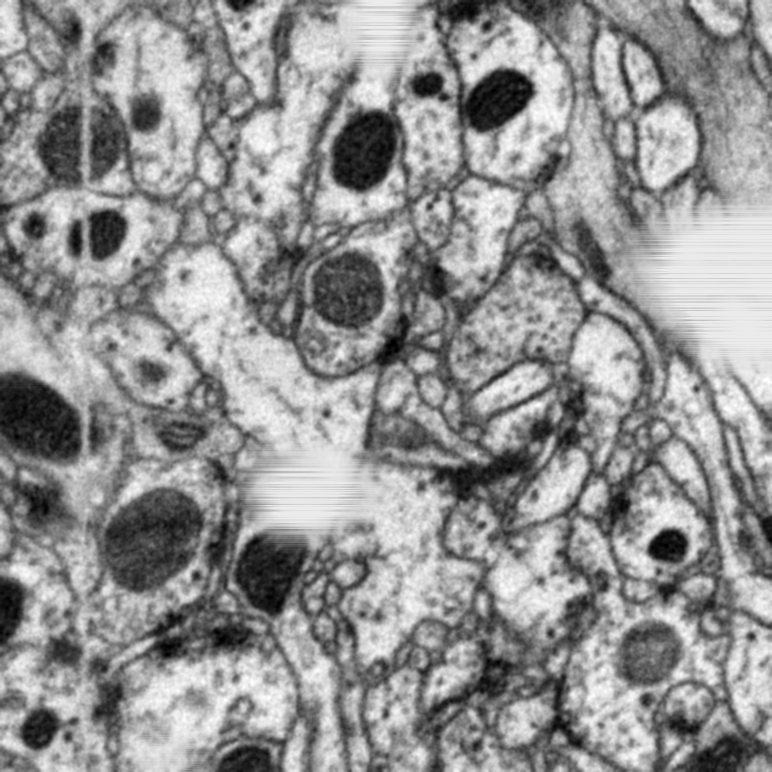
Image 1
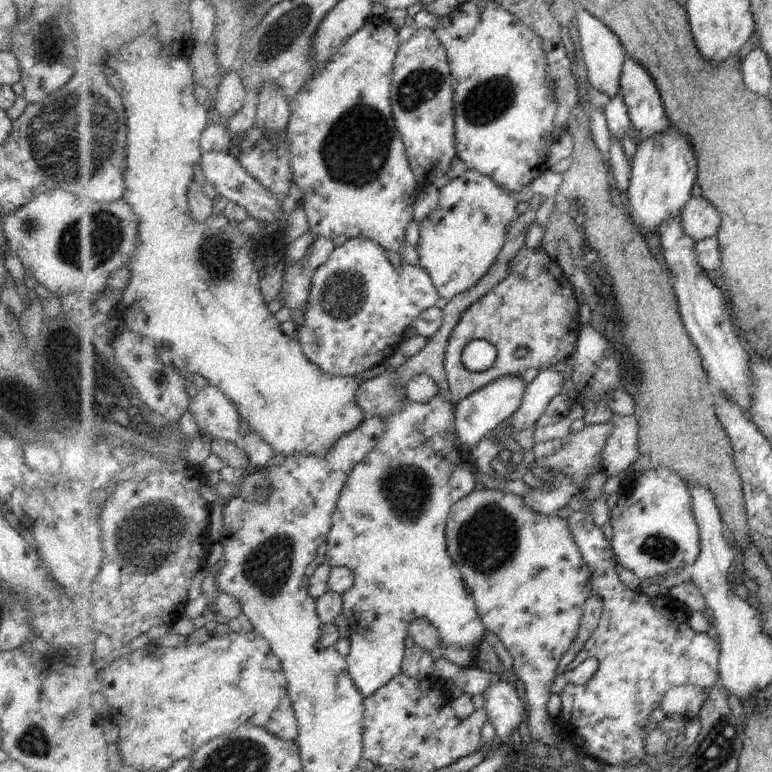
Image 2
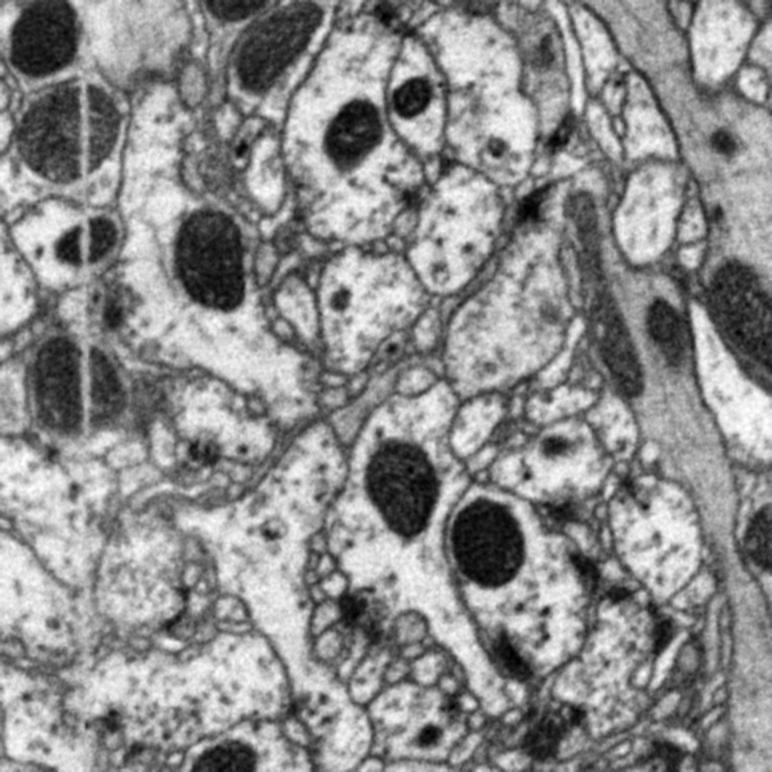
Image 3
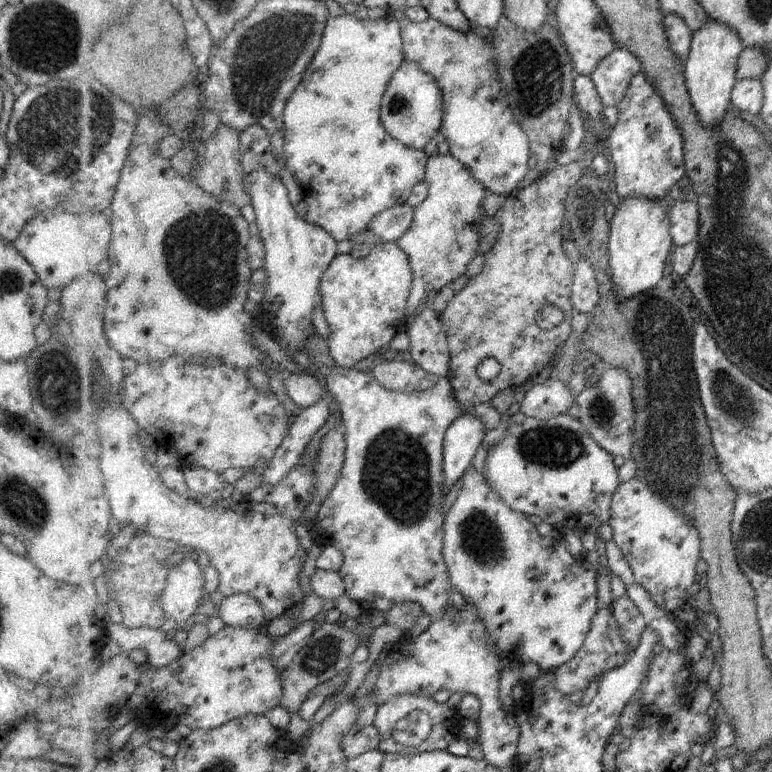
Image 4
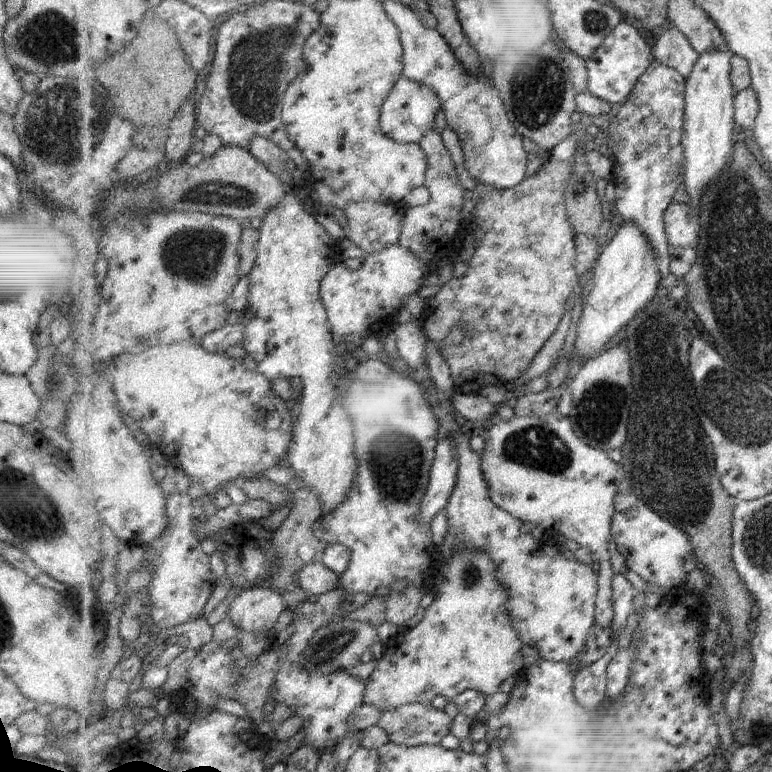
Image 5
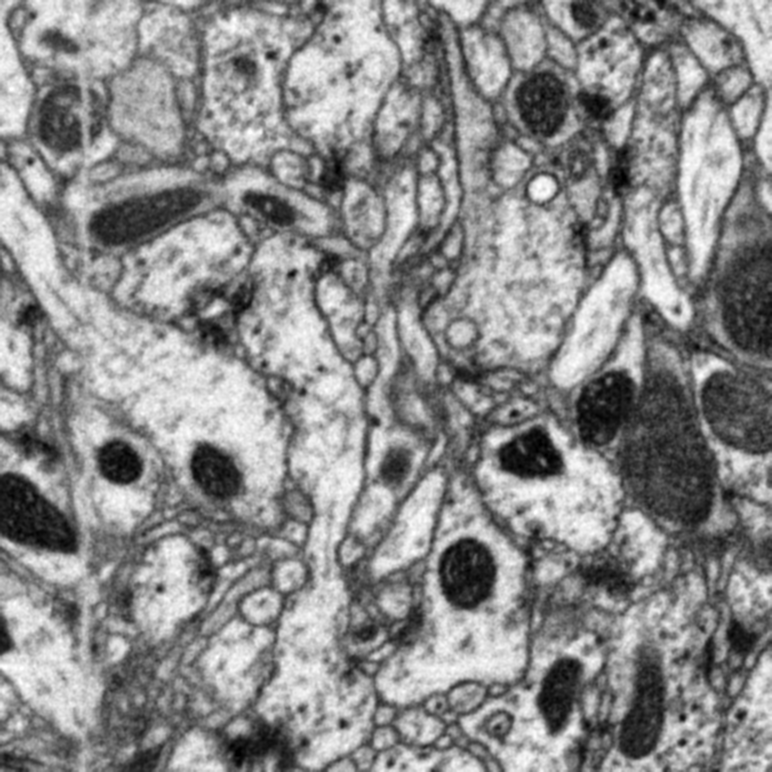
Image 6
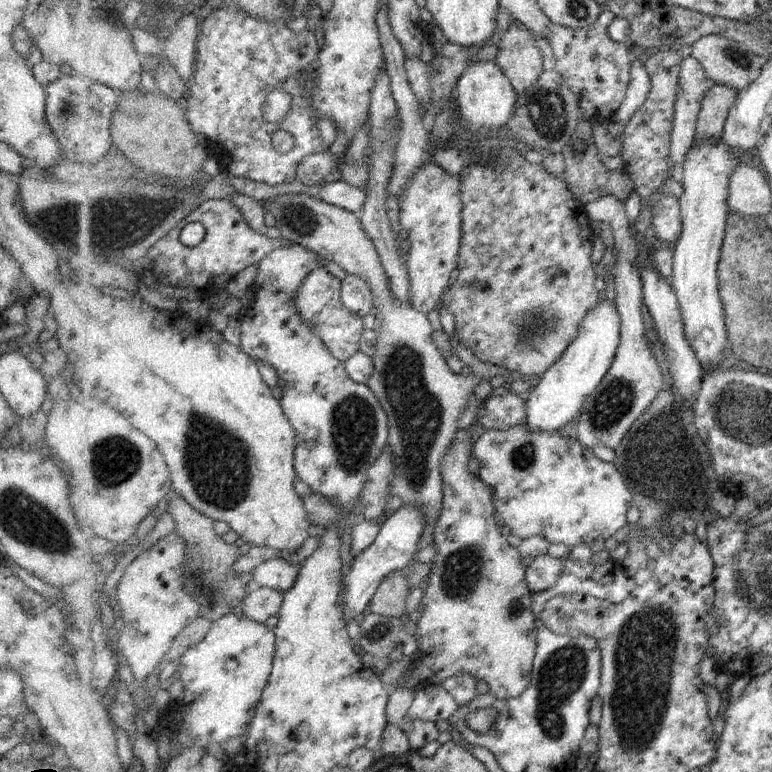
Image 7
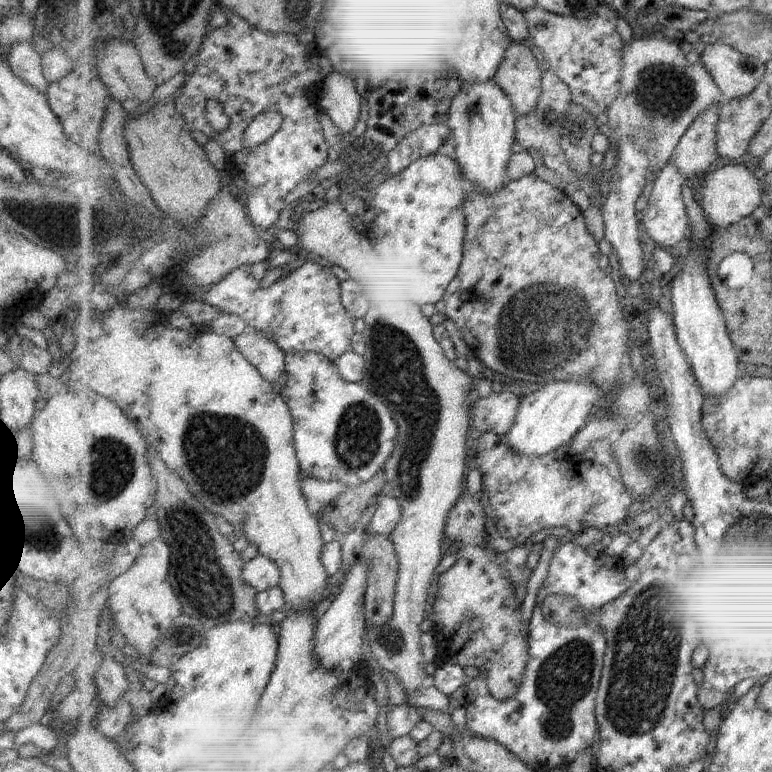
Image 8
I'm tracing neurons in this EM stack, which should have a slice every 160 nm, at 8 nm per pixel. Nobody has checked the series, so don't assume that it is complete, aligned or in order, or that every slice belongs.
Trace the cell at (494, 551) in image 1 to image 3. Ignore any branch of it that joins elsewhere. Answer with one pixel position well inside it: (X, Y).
(530, 589)

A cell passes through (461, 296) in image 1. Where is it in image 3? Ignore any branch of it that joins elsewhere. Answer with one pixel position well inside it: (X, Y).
(457, 231)

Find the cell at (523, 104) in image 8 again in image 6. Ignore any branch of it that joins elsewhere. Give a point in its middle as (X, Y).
(525, 37)

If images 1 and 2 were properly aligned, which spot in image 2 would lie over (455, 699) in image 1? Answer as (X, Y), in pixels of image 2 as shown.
(455, 699)

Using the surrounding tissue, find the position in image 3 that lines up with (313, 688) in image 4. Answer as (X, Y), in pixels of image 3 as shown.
(313, 688)

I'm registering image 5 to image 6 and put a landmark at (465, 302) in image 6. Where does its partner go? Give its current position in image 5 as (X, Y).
(465, 302)

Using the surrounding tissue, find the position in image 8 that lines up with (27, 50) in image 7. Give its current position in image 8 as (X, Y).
(27, 50)

